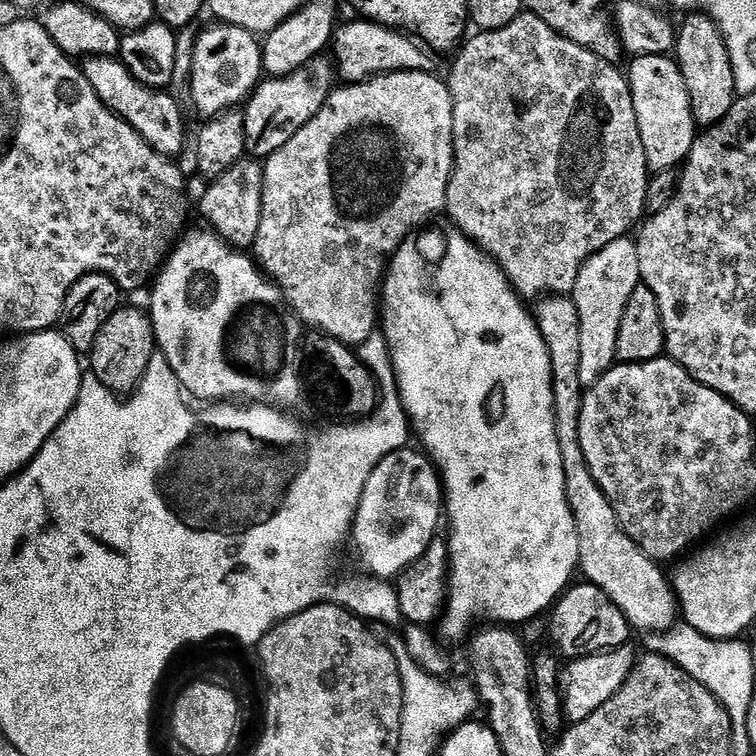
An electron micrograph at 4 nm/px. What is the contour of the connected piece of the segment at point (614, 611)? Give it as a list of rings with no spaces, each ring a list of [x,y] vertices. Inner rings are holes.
[[[578,582],[569,587],[564,596],[557,601],[551,616],[552,640],[560,647],[559,655],[568,656],[569,661],[583,656],[593,656],[599,652],[609,652],[615,648],[623,648],[631,641],[628,639],[634,636],[634,629],[629,624],[626,614],[601,588],[587,582]]]

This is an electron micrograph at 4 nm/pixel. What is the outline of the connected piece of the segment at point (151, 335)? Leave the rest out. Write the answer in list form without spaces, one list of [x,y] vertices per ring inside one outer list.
[[[122,306],[112,315],[110,322],[98,330],[98,338],[90,353],[91,375],[98,377],[108,389],[117,394],[128,394],[139,385],[148,371],[153,356],[157,355],[156,331],[147,311],[136,306]]]

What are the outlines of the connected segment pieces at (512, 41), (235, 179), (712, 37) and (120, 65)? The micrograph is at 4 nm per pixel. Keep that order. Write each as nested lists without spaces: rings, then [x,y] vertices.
[[[531,14],[518,15],[514,22],[498,30],[477,31],[475,35],[472,41],[469,39],[455,53],[456,61],[452,64],[450,87],[454,102],[456,167],[452,170],[452,181],[448,187],[447,215],[452,215],[452,220],[456,223],[453,225],[499,264],[500,269],[508,275],[508,281],[512,283],[517,296],[528,302],[536,302],[553,294],[571,293],[582,265],[610,242],[627,237],[631,233],[628,231],[641,223],[646,212],[650,169],[646,162],[646,150],[642,150],[642,134],[638,134],[638,122],[627,75],[623,71],[619,72],[621,69],[617,65],[607,64],[605,60],[598,58],[598,54],[561,36],[549,24],[542,22],[542,18]]]
[[[256,158],[239,160],[209,184],[212,185],[200,196],[200,212],[208,223],[205,225],[221,236],[231,248],[251,249],[258,238],[258,226],[262,222],[263,163]]]
[[[699,10],[687,13],[677,31],[674,58],[682,70],[687,93],[690,94],[691,112],[697,127],[709,128],[719,123],[729,113],[738,95],[735,88],[733,63],[720,27],[712,18]]]
[[[89,56],[83,61],[82,67],[84,77],[88,79],[90,86],[94,86],[98,98],[102,98],[104,105],[115,116],[121,116],[159,156],[165,158],[179,157],[178,154],[183,150],[184,143],[187,140],[189,143],[190,132],[188,136],[188,128],[184,125],[184,112],[180,109],[179,102],[171,96],[171,91],[146,86],[138,78],[134,78],[134,74],[130,74],[130,70],[125,66],[124,61],[116,56]]]

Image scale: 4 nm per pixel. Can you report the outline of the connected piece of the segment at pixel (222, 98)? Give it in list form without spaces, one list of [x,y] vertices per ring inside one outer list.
[[[221,23],[216,27],[220,28],[212,28],[197,38],[196,49],[192,52],[192,104],[204,118],[221,116],[243,105],[262,79],[262,44],[257,33],[247,32],[236,24]]]

